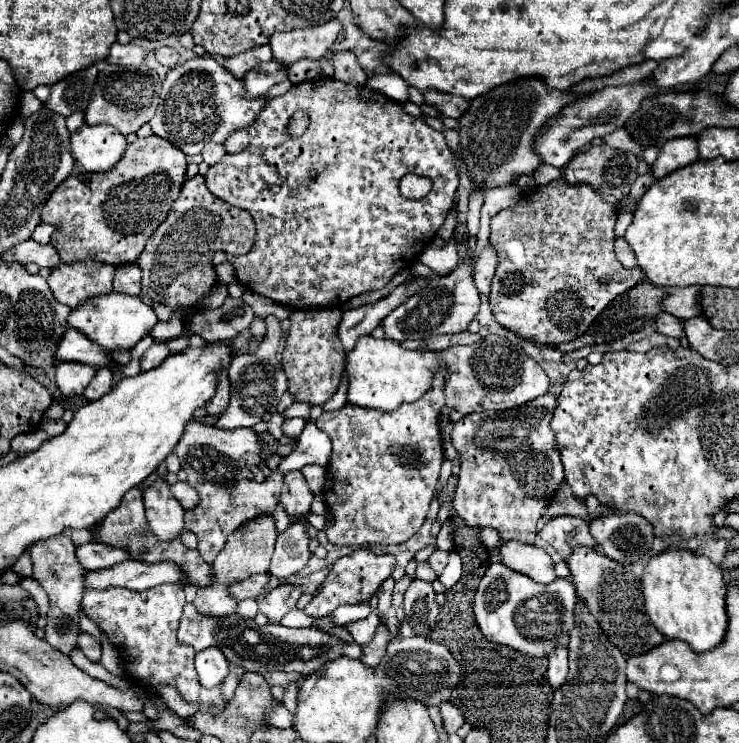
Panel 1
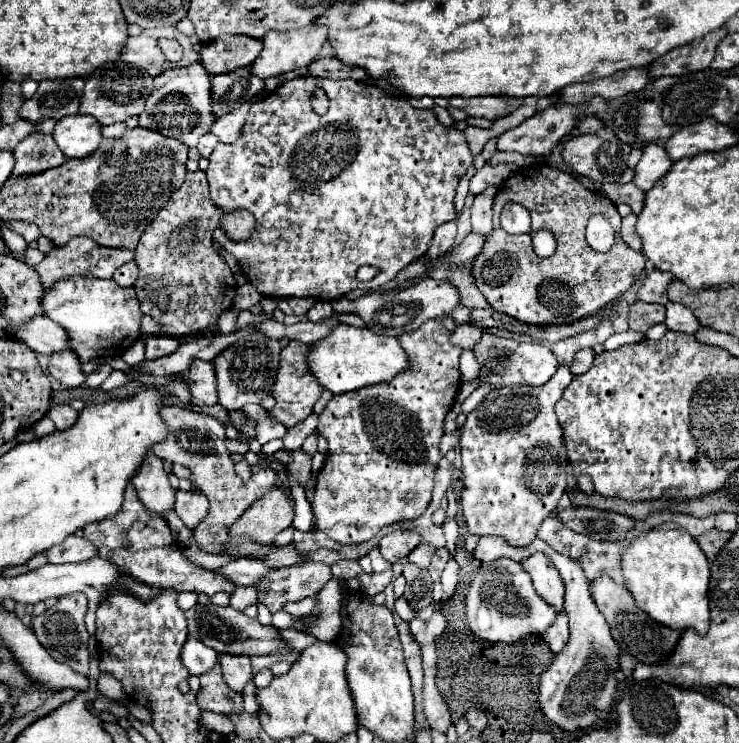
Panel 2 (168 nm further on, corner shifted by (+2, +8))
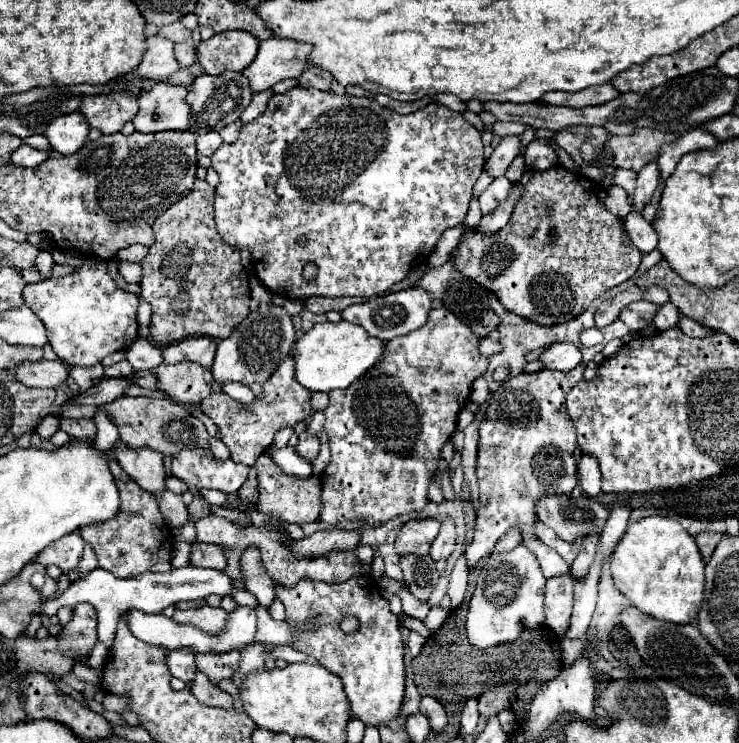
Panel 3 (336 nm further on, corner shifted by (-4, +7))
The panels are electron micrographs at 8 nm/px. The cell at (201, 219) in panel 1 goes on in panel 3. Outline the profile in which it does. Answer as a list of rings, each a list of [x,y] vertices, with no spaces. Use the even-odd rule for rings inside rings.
[[[196,180],[194,190],[170,206],[154,222],[156,242],[142,260],[142,298],[152,306],[150,336],[166,348],[192,336],[228,338],[248,316],[248,274],[240,264],[240,250],[226,244],[214,224],[214,188]]]

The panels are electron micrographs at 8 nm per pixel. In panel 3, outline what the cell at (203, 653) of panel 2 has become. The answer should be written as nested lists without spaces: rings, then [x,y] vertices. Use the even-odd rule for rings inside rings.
[[[178,650],[178,652],[168,652],[166,654],[166,666],[174,678],[180,678],[182,682],[190,682],[196,674],[196,662],[194,662],[194,652],[190,650]]]

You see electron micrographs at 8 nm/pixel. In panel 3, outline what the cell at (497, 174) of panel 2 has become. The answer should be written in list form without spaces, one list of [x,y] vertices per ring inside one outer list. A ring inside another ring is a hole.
[[[472,198],[472,202],[470,202],[470,210],[468,210],[468,214],[466,214],[466,218],[464,218],[464,226],[478,226],[478,220],[482,218],[482,212],[478,210],[478,200],[476,198]]]

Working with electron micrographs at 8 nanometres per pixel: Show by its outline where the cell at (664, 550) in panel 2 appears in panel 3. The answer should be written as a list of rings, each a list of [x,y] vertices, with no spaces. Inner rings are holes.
[[[648,516],[628,526],[612,552],[614,586],[630,604],[658,620],[688,624],[698,616],[704,592],[704,560],[694,538],[672,518]]]

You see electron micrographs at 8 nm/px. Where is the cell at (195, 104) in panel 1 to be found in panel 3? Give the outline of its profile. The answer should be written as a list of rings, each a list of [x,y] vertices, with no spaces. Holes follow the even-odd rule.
[[[156,84],[150,92],[138,98],[138,114],[132,124],[138,132],[150,134],[160,130],[188,130],[190,106],[186,104],[188,90],[184,86]]]

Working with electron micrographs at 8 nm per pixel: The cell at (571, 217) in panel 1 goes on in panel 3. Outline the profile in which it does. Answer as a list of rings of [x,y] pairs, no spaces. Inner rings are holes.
[[[554,166],[544,172],[528,170],[520,184],[526,192],[518,200],[510,222],[490,236],[480,234],[476,228],[464,234],[458,248],[452,252],[452,262],[460,274],[472,278],[488,292],[494,292],[508,312],[540,326],[564,324],[580,316],[600,294],[632,278],[640,266],[642,254],[636,246],[622,244],[622,220],[608,212],[604,204],[606,190],[598,182]],[[550,230],[556,230],[554,240],[550,240]]]

